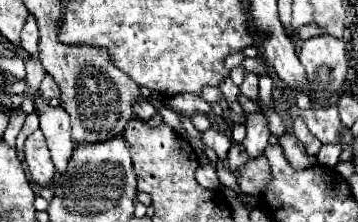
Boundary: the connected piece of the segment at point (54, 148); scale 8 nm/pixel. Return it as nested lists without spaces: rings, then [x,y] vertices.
[[[43,98],[35,100],[35,110],[39,112],[39,124],[45,134],[45,140],[47,140],[49,152],[51,152],[51,160],[53,160],[57,172],[63,174],[63,170],[67,170],[71,154],[75,150],[75,144],[71,140],[69,114],[61,106],[51,108],[49,102]]]

